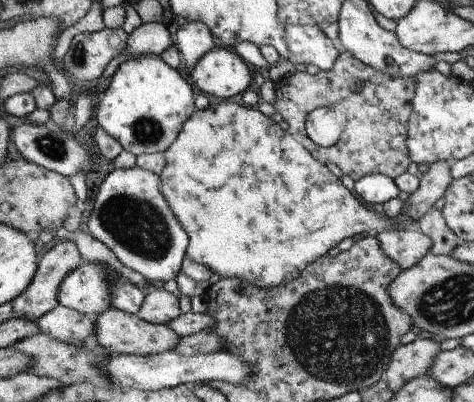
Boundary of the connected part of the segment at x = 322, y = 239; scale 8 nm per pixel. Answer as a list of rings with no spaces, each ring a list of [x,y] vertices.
[[[212,102],[206,109],[194,112],[192,116],[185,122],[182,132],[178,135],[176,142],[172,144],[168,150],[163,152],[166,160],[164,170],[160,172],[160,180],[162,180],[162,196],[166,196],[169,201],[170,208],[174,210],[174,214],[181,221],[182,228],[186,228],[189,233],[189,248],[186,251],[185,258],[198,262],[213,274],[226,278],[239,279],[243,284],[252,284],[257,288],[274,288],[278,284],[286,284],[290,280],[294,280],[300,276],[300,272],[308,264],[313,263],[328,254],[330,248],[338,246],[344,238],[358,236],[358,234],[375,235],[384,232],[384,230],[404,230],[406,226],[411,225],[414,221],[408,218],[406,214],[398,214],[396,218],[390,218],[386,214],[378,213],[372,207],[364,208],[348,190],[339,178],[336,178],[325,164],[313,156],[297,138],[293,137],[288,131],[283,130],[278,123],[271,117],[264,115],[257,107],[241,106],[236,102]]]

